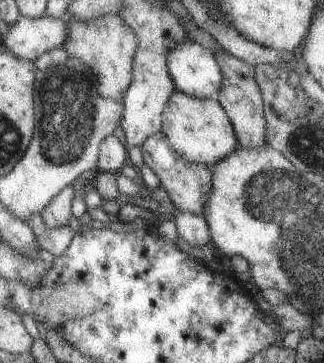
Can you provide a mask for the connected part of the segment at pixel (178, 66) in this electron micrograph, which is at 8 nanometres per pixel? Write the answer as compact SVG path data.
M183 41L167 53L167 69L177 90L199 99L214 98L221 89L221 68L211 49Z

